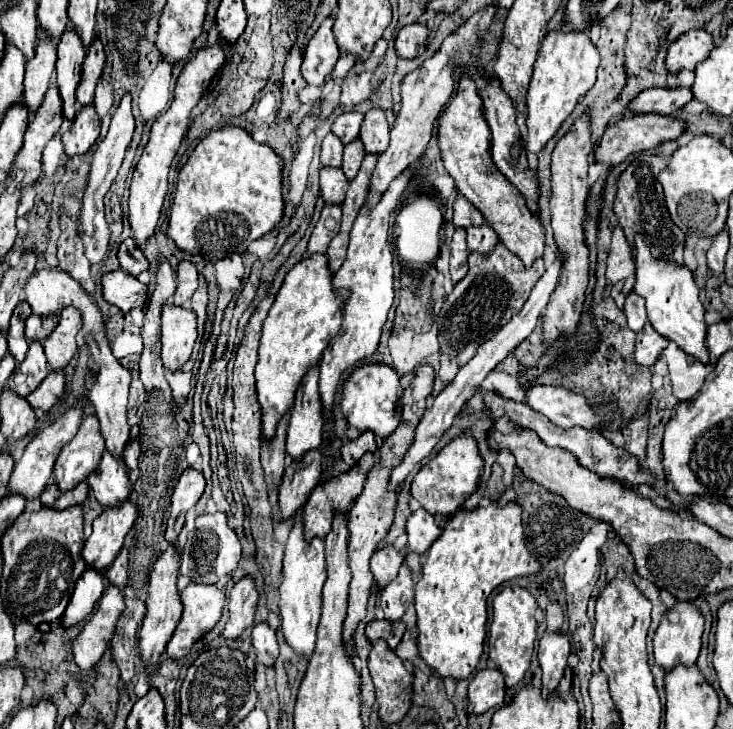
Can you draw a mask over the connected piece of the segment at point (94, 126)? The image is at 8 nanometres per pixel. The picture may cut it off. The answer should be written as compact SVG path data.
M93 105L83 107L77 113L71 129L67 133L63 133L63 137L61 137L65 153L69 157L73 157L73 155L85 155L91 149L91 145L97 141L99 127L101 127L101 121L99 121Z

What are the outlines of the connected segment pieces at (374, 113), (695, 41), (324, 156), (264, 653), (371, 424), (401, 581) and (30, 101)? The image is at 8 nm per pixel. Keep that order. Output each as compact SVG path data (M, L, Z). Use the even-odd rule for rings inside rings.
M369 109L361 123L359 133L367 153L383 153L389 145L389 123L383 109Z
M695 29L691 33L683 33L677 41L671 43L667 53L667 69L677 73L679 69L695 69L697 63L709 57L715 47L713 35L705 29Z
M329 133L321 145L321 165L341 167L341 157L343 157L343 143L339 141L339 137L335 137L335 133Z
M263 621L253 627L253 647L257 649L257 659L263 665L273 665L277 655L279 655L279 645L277 645L277 633L275 629Z
M367 363L351 371L347 381L343 383L341 411L347 417L349 425L359 431L373 431L379 437L387 437L395 431L401 417L401 395L403 389L399 385L399 375L383 363Z
M403 565L399 569L399 575L379 593L379 605L385 611L385 619L399 621L403 617L407 607L413 605L413 597L415 597L413 587L415 587L413 573L407 565Z
M39 31L39 41L37 41L35 57L31 61L27 61L27 67L25 67L23 103L27 105L27 109L29 109L31 115L43 103L43 97L45 97L47 89L49 89L49 81L51 81L53 71L55 71L55 61L57 61L55 43L49 41Z

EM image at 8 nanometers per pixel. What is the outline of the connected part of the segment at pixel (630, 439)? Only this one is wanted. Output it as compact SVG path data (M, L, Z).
M645 413L641 419L631 421L631 425L623 425L623 429L621 429L621 433L623 433L623 437L625 437L623 449L627 449L627 453L635 455L639 463L643 463L643 459L645 459L647 425L649 425L649 417L647 417L647 413Z

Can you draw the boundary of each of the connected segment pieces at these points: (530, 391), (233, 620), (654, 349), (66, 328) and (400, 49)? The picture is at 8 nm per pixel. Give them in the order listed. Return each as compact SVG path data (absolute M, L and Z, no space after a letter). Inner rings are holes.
M531 385L527 387L527 405L545 417L549 417L555 425L569 429L569 427L585 427L597 429L601 419L597 413L587 405L585 397L573 393L563 387L547 387L547 385Z
M245 575L235 583L235 587L229 593L229 621L223 629L223 637L235 639L243 633L245 627L253 625L255 619L255 609L257 609L257 587L253 577Z
M647 323L639 333L637 333L637 349L635 349L635 361L645 367L653 367L655 361L659 359L661 351L669 345L669 339L657 333L651 323Z
M67 307L61 311L59 317L61 317L59 325L51 333L51 337L43 341L43 347L49 369L63 371L77 351L77 333L81 329L81 315L75 307Z
M413 23L403 27L395 39L395 53L399 59L413 59L425 53L427 41L427 27Z

